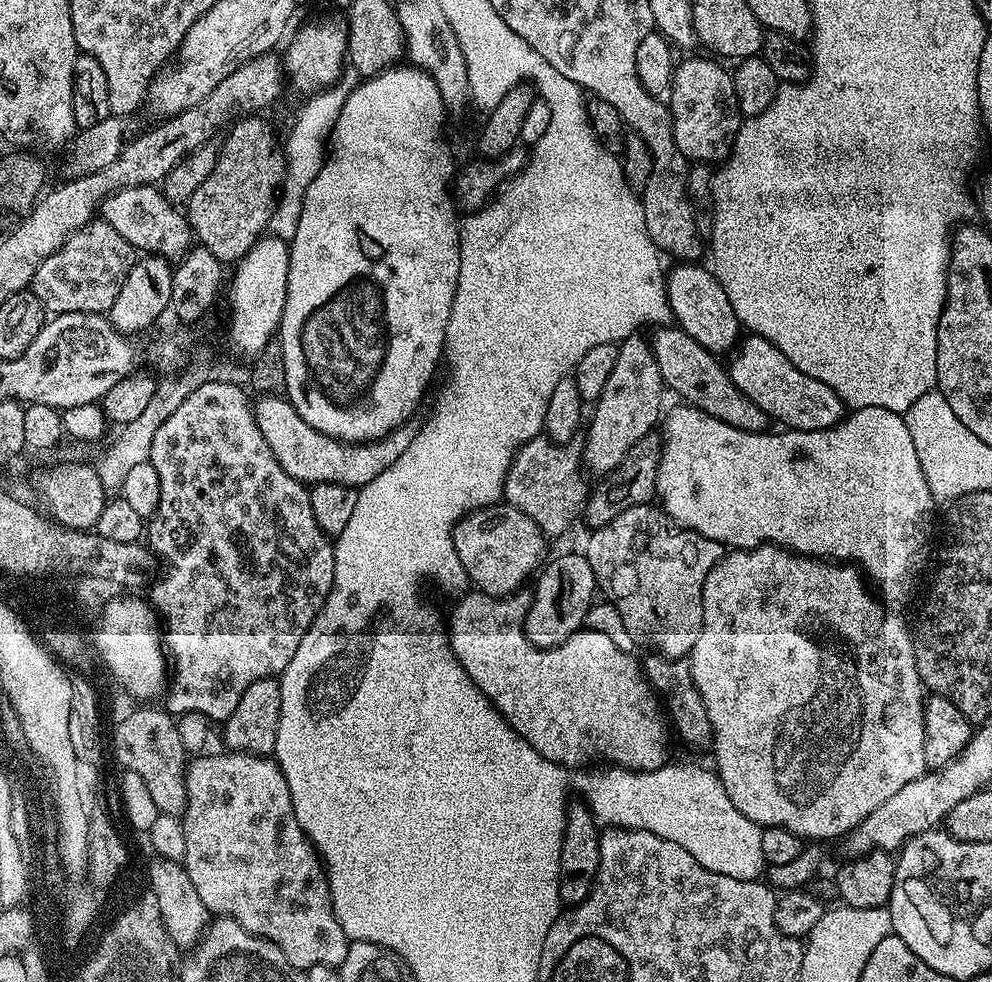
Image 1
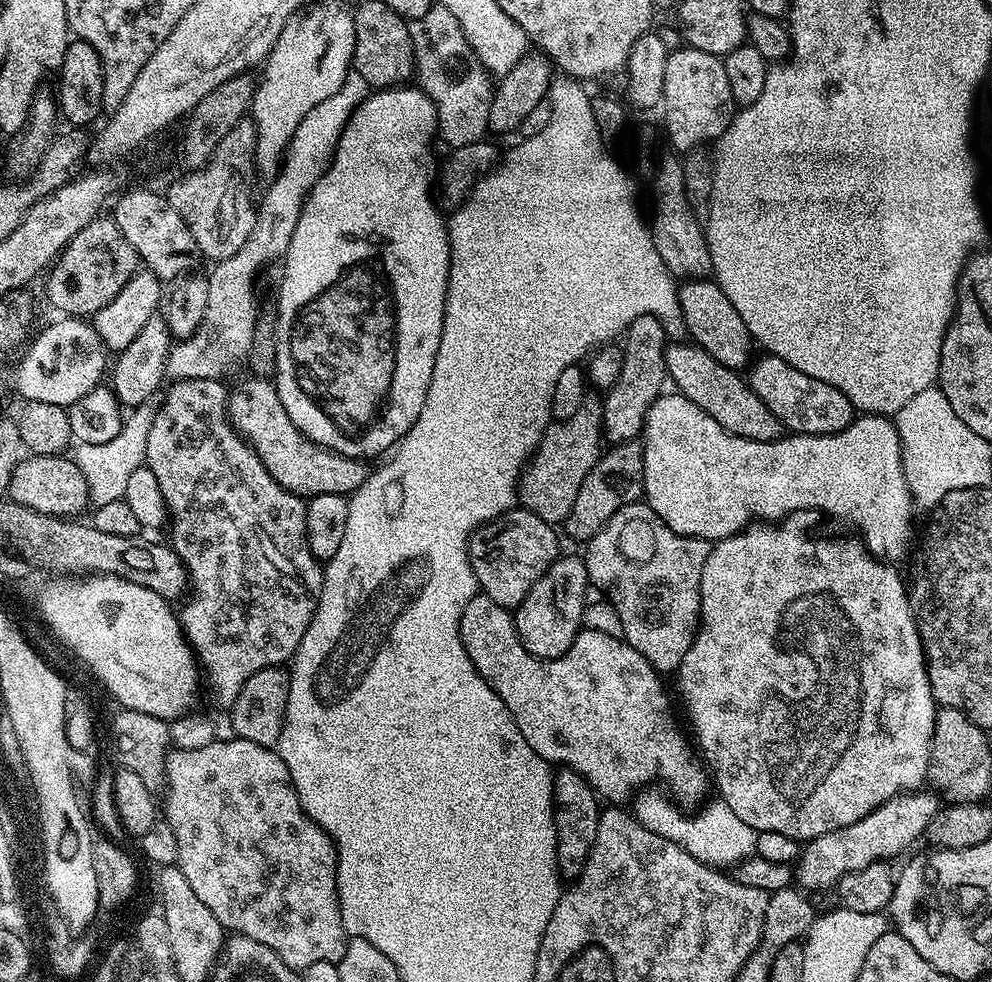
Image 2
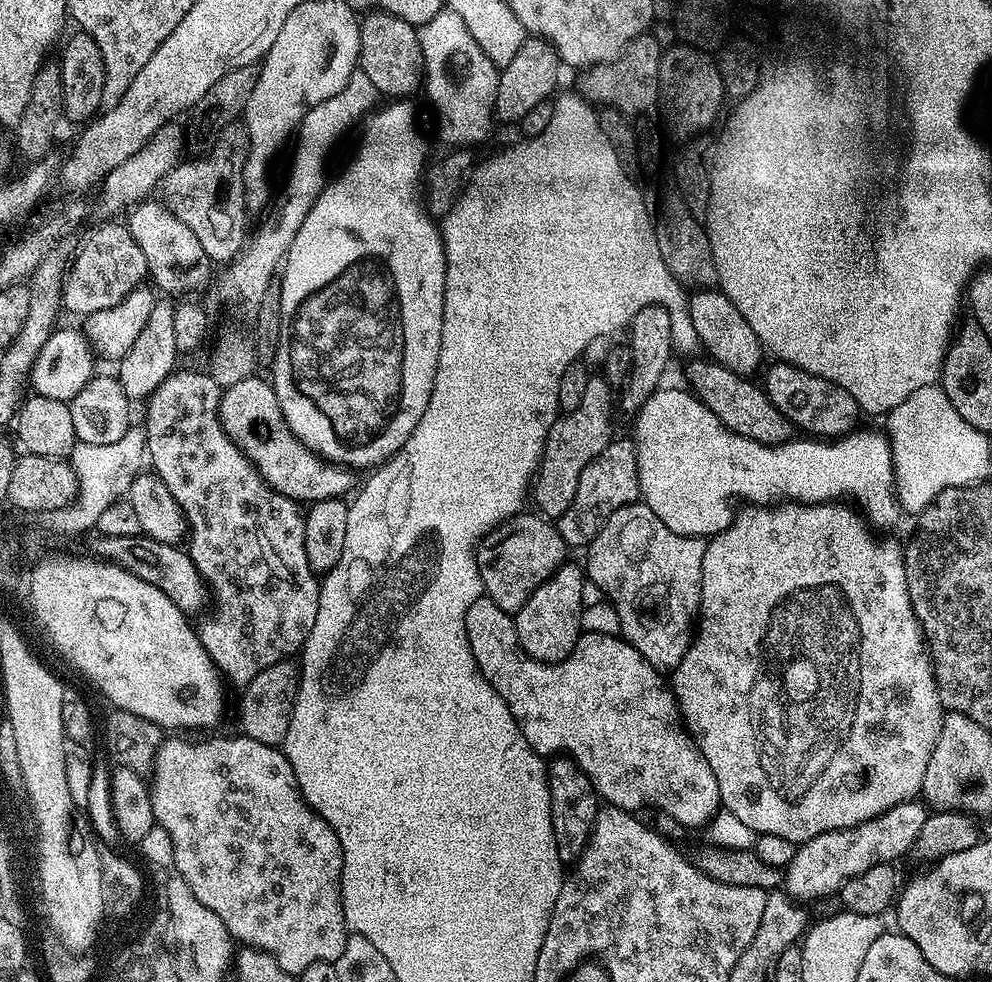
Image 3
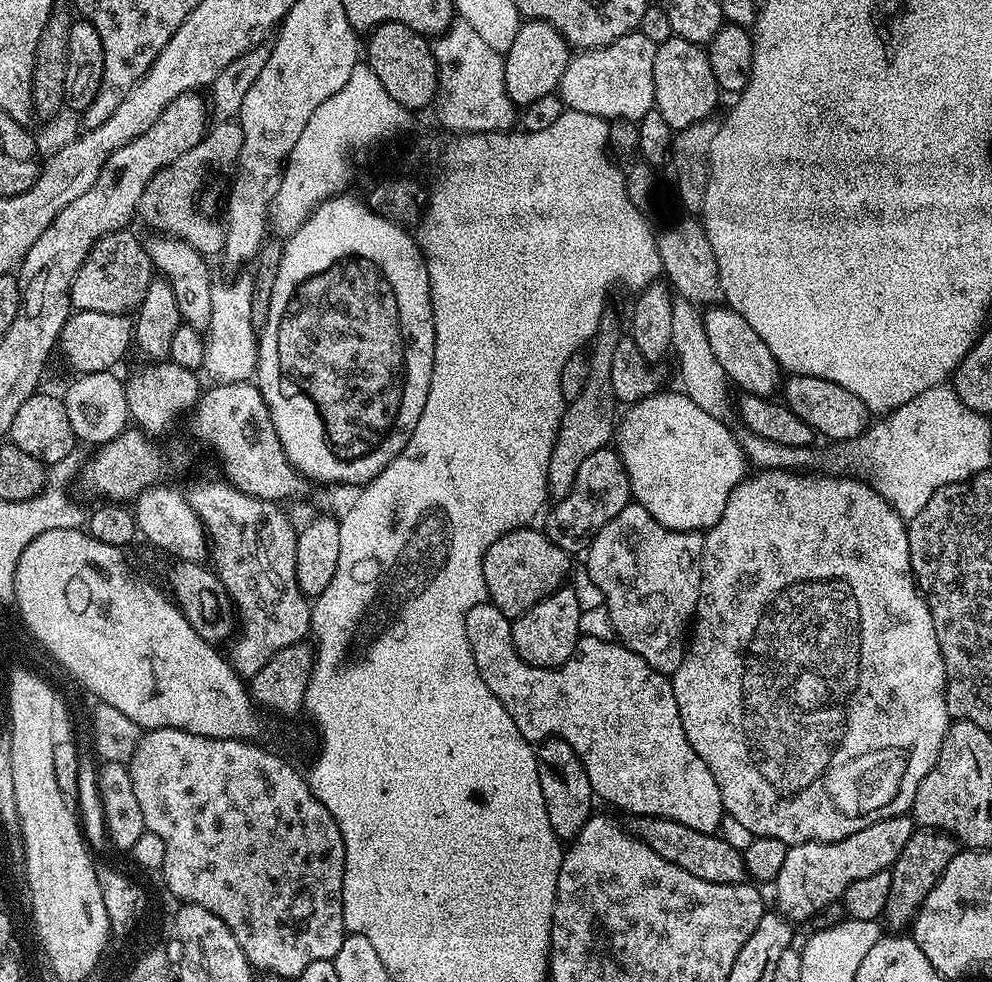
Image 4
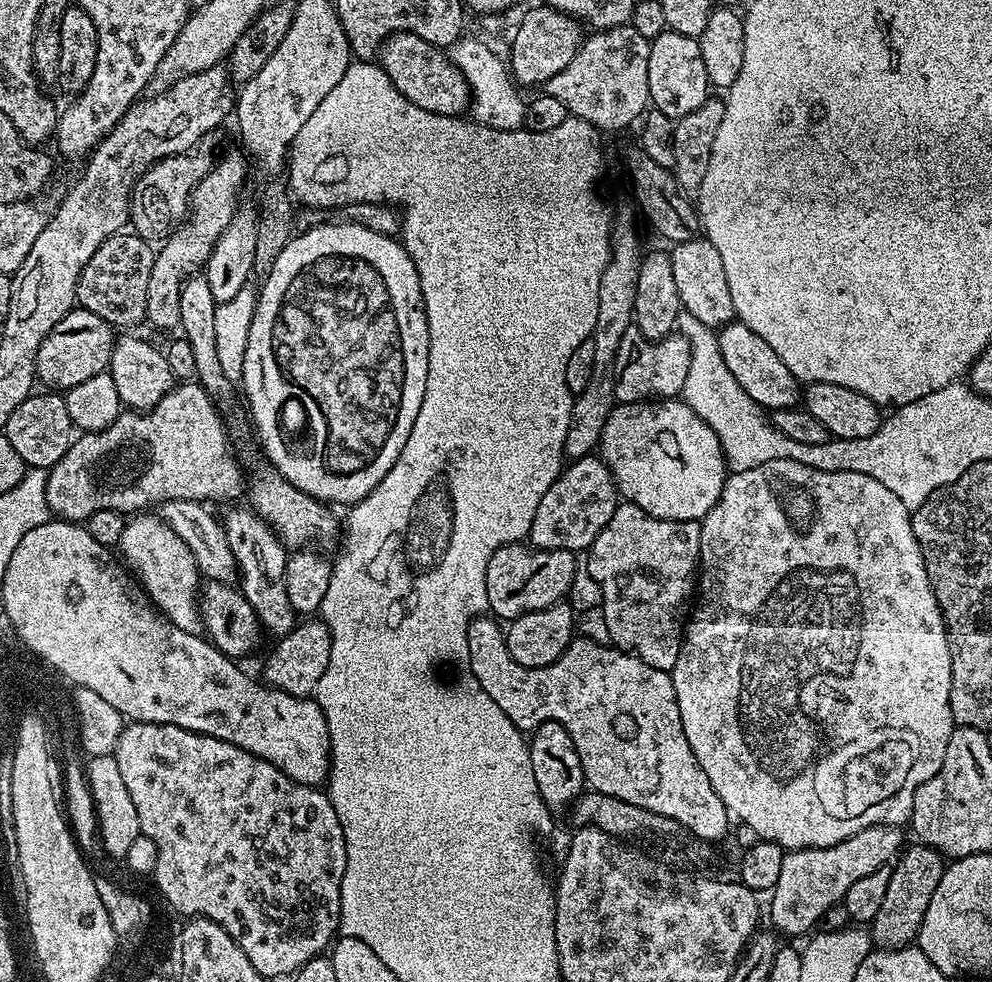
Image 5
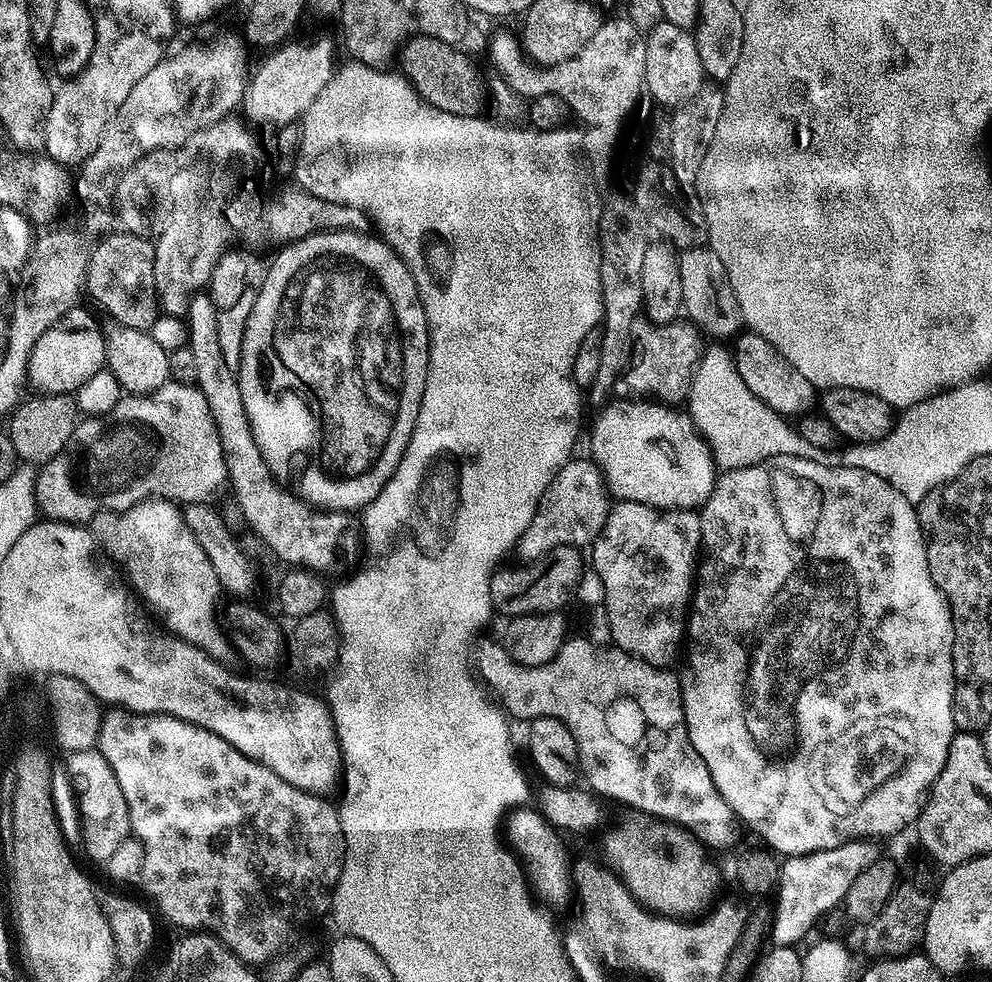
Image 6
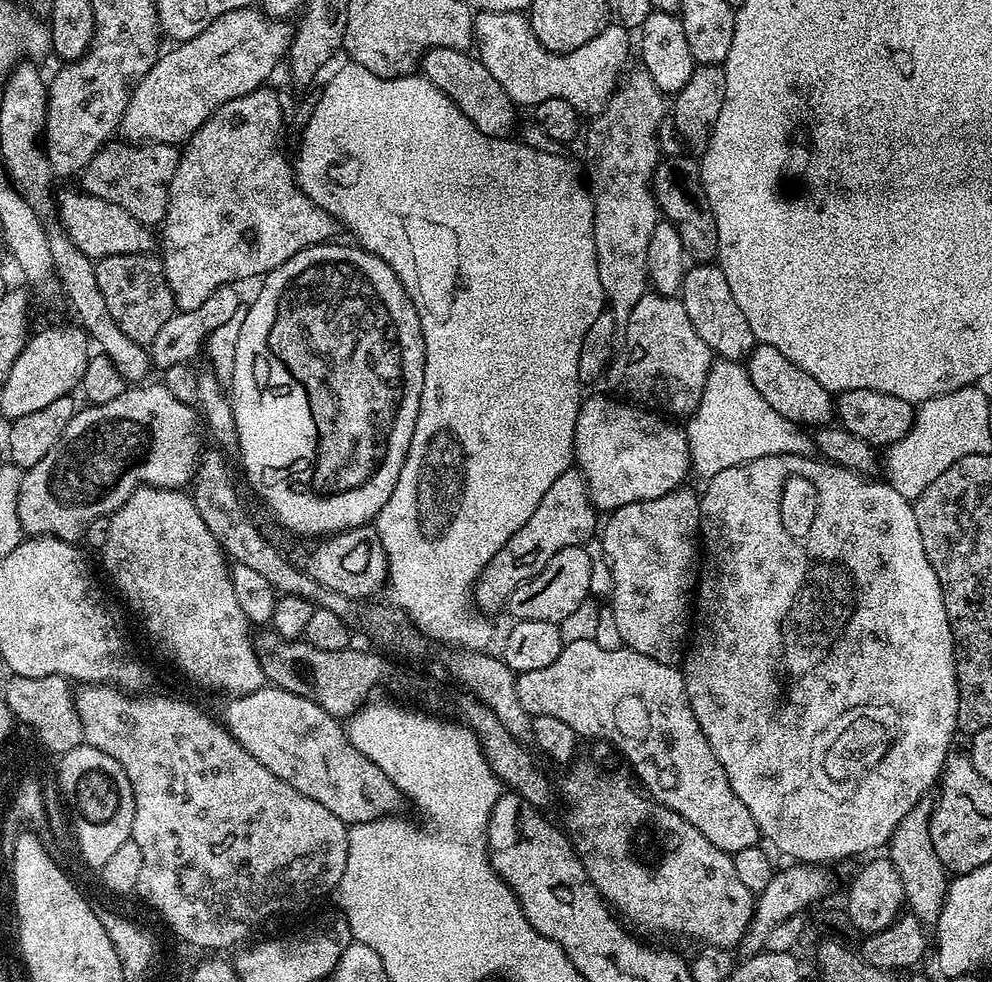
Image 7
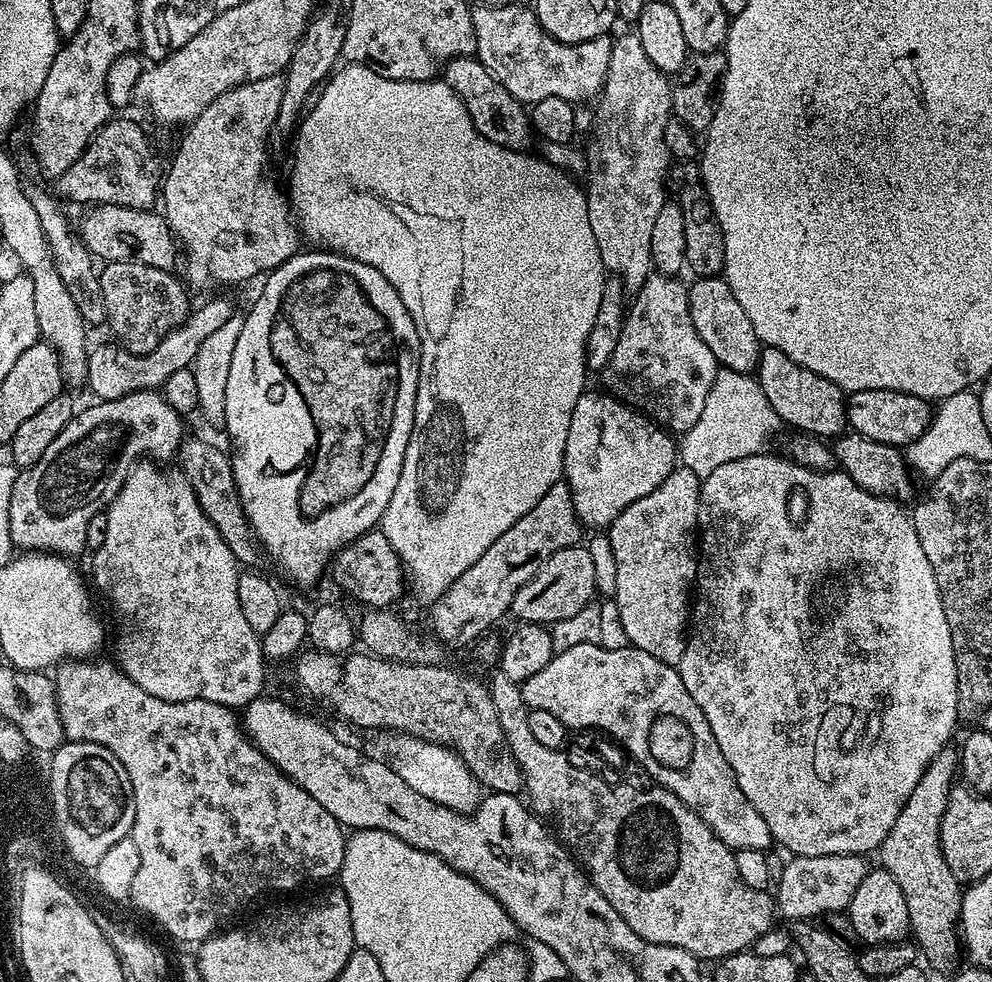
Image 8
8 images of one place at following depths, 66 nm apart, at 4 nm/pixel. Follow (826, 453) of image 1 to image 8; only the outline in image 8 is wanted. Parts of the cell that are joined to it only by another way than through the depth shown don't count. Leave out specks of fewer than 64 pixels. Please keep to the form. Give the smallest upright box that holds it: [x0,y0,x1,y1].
[564,390,678,529]

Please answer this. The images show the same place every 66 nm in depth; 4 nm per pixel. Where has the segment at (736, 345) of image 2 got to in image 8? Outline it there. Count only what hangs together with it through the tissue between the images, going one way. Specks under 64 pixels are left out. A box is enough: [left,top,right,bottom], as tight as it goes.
[754,347,848,438]

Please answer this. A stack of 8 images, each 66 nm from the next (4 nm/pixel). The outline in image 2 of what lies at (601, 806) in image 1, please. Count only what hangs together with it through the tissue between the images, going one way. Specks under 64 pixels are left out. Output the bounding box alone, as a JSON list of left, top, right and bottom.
[634,791,756,866]

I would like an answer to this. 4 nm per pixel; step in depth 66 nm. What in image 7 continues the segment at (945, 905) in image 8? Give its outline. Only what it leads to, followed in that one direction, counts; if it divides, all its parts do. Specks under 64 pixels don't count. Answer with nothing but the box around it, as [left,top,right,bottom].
[886,798,950,926]

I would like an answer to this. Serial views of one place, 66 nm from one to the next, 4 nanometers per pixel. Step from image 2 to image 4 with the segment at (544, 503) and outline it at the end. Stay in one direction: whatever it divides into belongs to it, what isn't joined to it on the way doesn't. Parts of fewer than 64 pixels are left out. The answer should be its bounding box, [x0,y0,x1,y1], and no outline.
[548,311,622,497]

